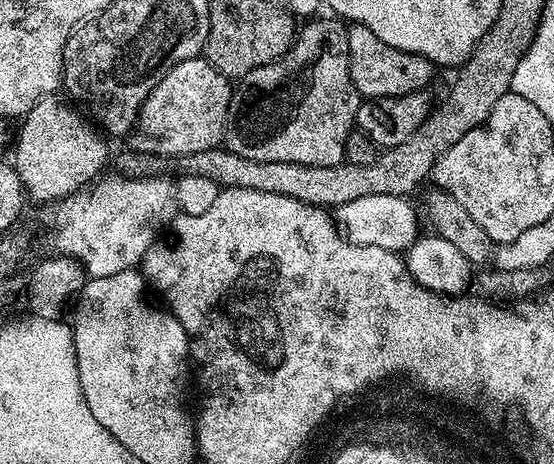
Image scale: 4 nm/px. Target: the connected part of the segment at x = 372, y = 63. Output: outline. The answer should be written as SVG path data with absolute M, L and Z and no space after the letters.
M355 23L347 26L348 31L348 70L361 98L399 99L405 93L419 94L432 81L433 62L416 53L407 53L398 47L390 47L390 43L382 43L374 31L365 25Z

